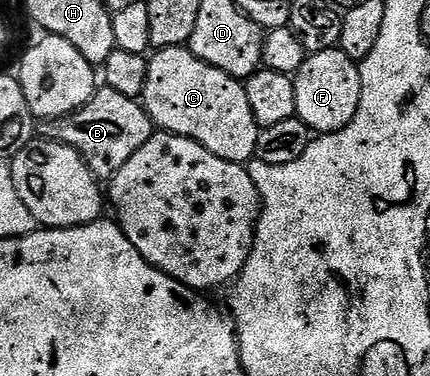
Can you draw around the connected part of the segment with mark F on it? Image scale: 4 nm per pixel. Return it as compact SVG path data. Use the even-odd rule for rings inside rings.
M341 48L309 53L292 79L296 90L297 119L303 120L311 133L338 132L344 126L348 126L352 118L356 118L362 93L360 70L358 64L352 58L348 58L348 54L344 54Z

